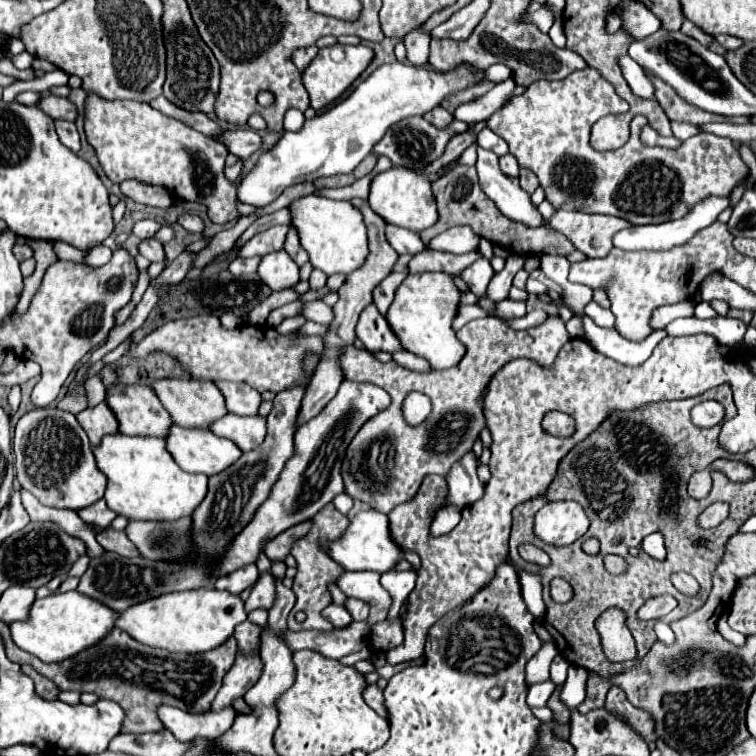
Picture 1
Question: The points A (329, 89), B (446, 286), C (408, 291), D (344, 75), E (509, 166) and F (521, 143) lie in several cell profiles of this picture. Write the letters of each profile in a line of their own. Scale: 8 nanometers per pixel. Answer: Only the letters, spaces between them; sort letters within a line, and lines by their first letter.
A D
B C
E
F

